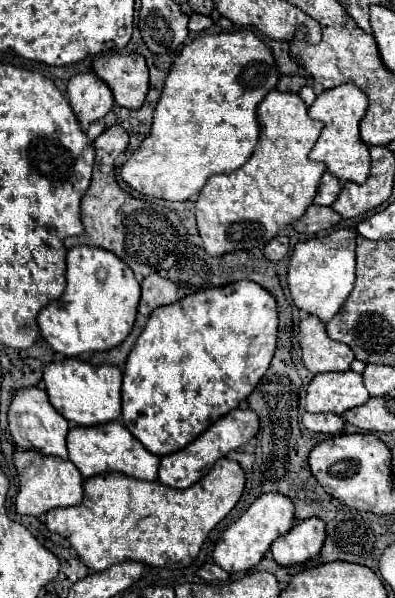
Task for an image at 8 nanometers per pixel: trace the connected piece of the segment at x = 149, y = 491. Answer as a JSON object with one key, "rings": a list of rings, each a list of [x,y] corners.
{"rings":[[[223,457],[215,463],[211,473],[207,473],[199,483],[187,489],[171,489],[159,481],[141,481],[127,477],[123,473],[101,473],[85,479],[85,497],[75,507],[57,507],[45,515],[49,531],[55,531],[69,539],[77,555],[91,571],[105,571],[107,567],[123,561],[141,561],[153,567],[183,569],[192,565],[209,531],[235,507],[245,487],[245,471],[237,461]]]}

